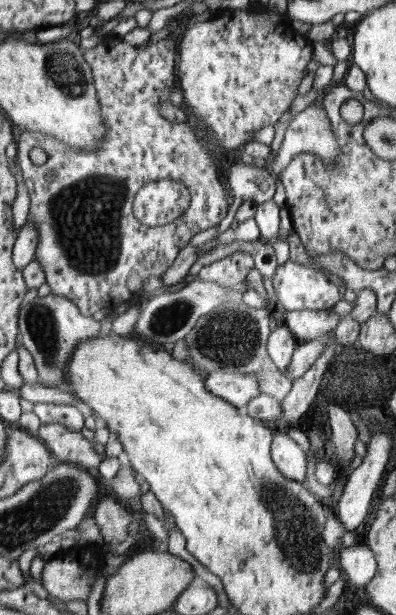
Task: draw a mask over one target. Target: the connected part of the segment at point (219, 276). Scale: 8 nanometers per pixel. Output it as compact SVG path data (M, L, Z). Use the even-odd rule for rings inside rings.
M236 252L221 261L215 261L211 265L205 265L197 274L195 279L203 281L215 281L223 284L233 291L245 292L245 279L247 273L254 269L254 260L251 255L244 252Z

